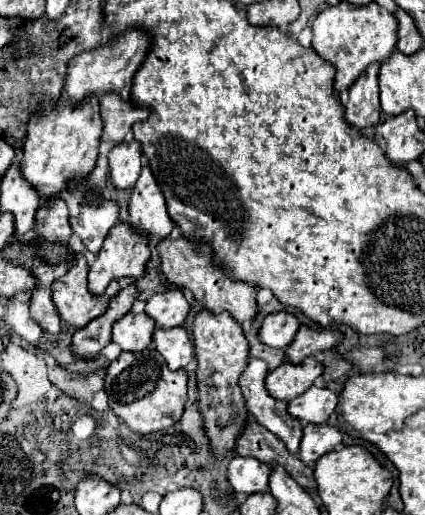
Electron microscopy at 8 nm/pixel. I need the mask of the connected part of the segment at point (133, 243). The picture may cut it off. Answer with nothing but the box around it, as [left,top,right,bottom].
[88,223,150,295]

